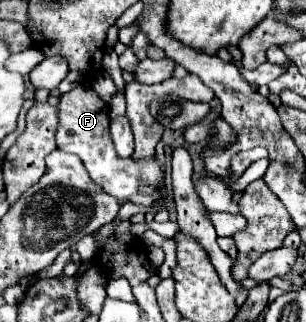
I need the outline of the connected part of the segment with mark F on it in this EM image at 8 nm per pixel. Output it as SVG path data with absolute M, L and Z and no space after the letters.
M77 86L75 90L61 96L59 102L59 128L57 128L57 148L67 150L71 154L77 154L89 176L113 198L117 198L121 204L127 202L133 194L139 194L139 188L147 184L149 188L157 190L163 180L163 168L157 156L151 158L119 158L115 154L115 146L111 142L109 132L109 106L103 104L103 100L91 90L91 86Z

